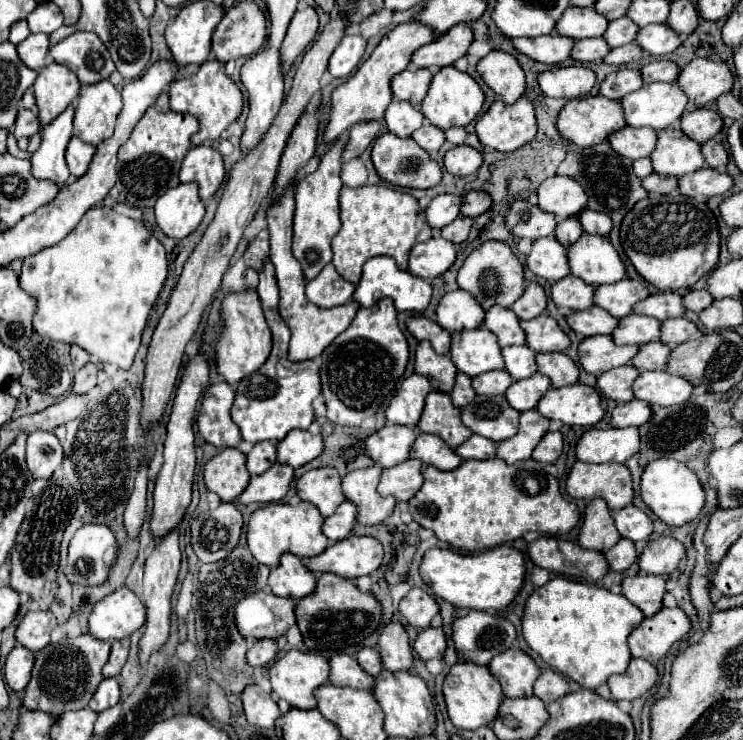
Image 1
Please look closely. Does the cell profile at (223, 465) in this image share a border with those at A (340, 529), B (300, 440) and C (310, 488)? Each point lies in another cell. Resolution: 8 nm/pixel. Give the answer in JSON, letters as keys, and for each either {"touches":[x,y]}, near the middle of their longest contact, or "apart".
{"A":"apart","B":"apart","C":"apart"}

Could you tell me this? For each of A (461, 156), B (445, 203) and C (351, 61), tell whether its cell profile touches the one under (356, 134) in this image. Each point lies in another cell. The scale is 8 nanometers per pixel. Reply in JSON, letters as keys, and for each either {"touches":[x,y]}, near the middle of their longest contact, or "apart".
{"A":"apart","B":"apart","C":"apart"}

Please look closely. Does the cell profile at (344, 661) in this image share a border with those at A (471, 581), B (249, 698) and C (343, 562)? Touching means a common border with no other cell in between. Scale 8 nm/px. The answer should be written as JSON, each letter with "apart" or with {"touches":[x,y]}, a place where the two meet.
{"A":"apart","B":"apart","C":"apart"}

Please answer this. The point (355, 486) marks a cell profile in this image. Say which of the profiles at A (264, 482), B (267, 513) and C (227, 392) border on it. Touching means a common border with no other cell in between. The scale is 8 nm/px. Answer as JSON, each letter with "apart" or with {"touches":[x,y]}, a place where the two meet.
{"A":"apart","B":"apart","C":"apart"}

